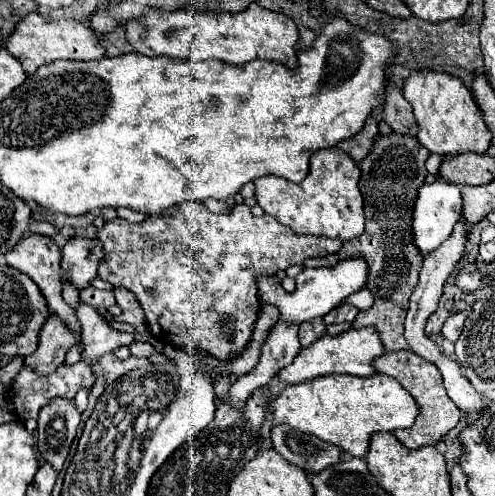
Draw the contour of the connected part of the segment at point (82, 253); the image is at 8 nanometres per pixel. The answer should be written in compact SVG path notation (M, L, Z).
M69 239L63 247L63 259L61 259L61 267L63 267L63 281L73 283L77 289L87 289L91 285L91 281L97 277L97 268L104 259L103 246L93 251L95 246L92 245L91 239Z

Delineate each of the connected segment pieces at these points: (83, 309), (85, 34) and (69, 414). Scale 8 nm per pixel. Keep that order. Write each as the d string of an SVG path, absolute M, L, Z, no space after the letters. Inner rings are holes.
M79 303L77 317L81 319L81 325L83 325L83 331L81 331L81 345L83 345L81 361L83 363L93 365L99 357L115 351L121 345L129 345L135 339L131 333L121 333L109 327L101 319L97 309L85 303Z
M35 11L25 15L21 23L13 29L13 35L5 41L5 49L19 59L27 73L35 73L41 65L53 63L57 59L75 59L75 61L95 61L105 55L105 49L99 43L99 37L93 35L81 21L75 19L51 19Z
M53 399L49 407L41 409L37 421L37 451L55 471L61 471L81 423L81 413L73 399Z

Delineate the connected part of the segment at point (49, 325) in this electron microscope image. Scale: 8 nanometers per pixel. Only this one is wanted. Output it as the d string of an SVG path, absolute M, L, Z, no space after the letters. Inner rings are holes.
M51 315L41 329L37 351L25 357L25 365L39 375L49 375L63 365L67 351L77 343L79 337L71 335L59 317Z

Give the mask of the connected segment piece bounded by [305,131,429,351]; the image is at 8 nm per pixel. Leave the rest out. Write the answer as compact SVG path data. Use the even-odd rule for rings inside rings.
M391 133L391 135L377 135L375 143L365 159L359 161L361 169L361 195L365 203L365 231L357 239L345 241L339 253L307 259L305 267L331 267L345 259L365 259L369 267L367 275L367 289L373 293L375 303L367 311L361 311L357 319L353 321L355 329L361 327L375 327L379 333L381 343L389 351L401 351L407 349L405 337L403 337L403 321L405 311L409 307L409 297L413 293L413 287L417 285L417 275L423 263L423 253L417 251L417 245L413 243L413 203L417 201L417 191L425 183L427 169L425 161L429 157L429 151L411 135Z

